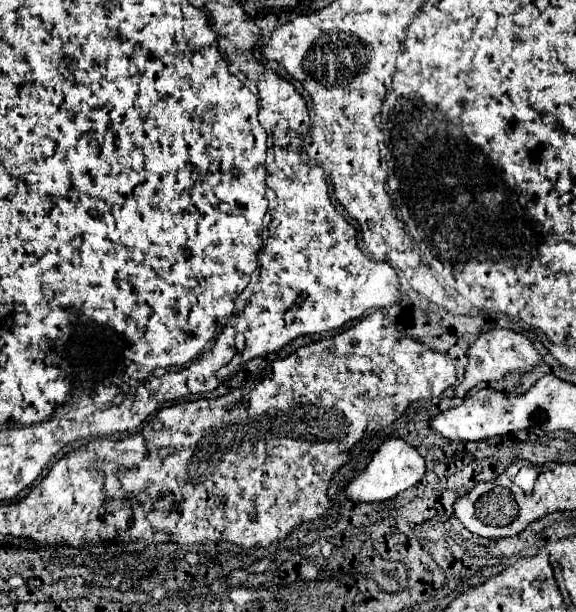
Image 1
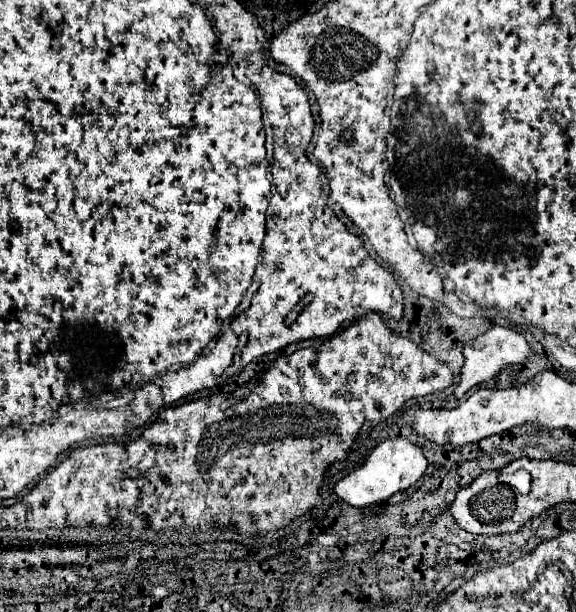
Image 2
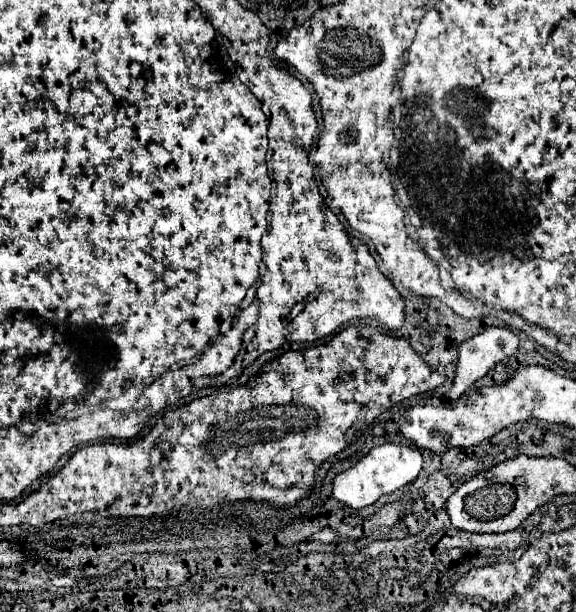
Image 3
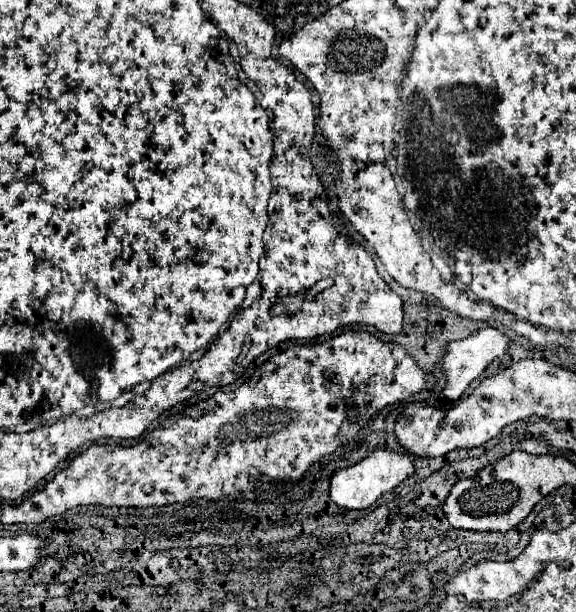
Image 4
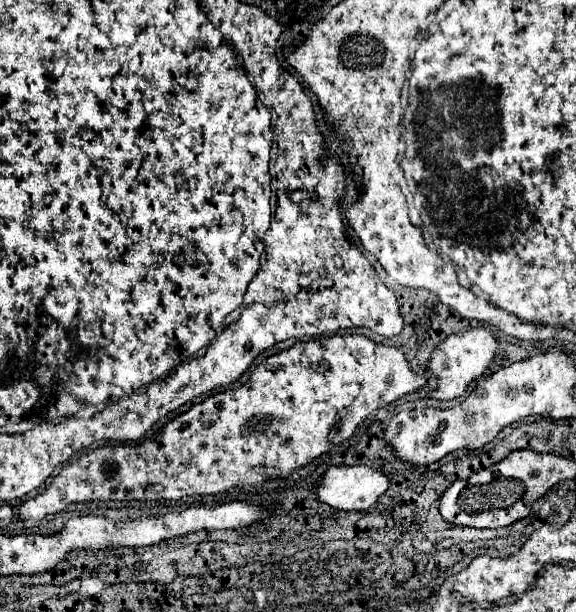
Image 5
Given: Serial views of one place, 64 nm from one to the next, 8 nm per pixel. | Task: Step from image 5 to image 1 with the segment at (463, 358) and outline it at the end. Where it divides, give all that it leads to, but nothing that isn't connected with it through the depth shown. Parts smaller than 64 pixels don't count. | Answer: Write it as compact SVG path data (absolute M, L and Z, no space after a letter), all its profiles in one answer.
M494 328L490 332L484 332L470 346L470 360L468 360L468 366L464 372L464 380L456 388L456 396L464 398L466 392L472 390L480 382L496 382L496 380L500 380L508 374L514 374L514 372L526 374L540 362L542 362L542 356L538 354L538 350L532 346L532 342L524 334L506 330L506 328Z

